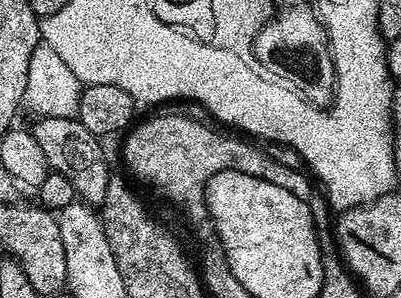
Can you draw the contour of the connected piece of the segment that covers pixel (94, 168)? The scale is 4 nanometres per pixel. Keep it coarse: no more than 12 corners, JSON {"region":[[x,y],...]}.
{"region":[[76,118],[31,132],[76,196],[104,205],[111,170],[100,138]]}

